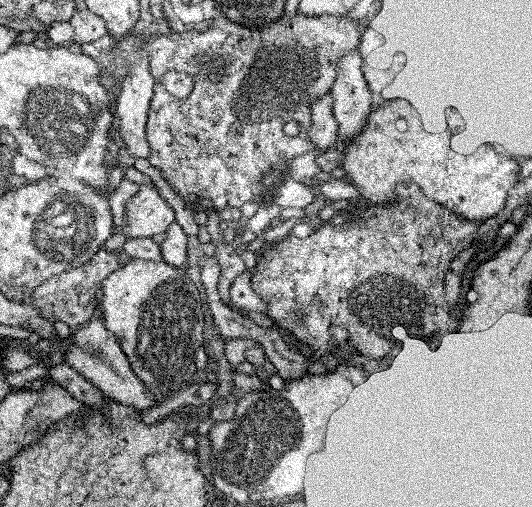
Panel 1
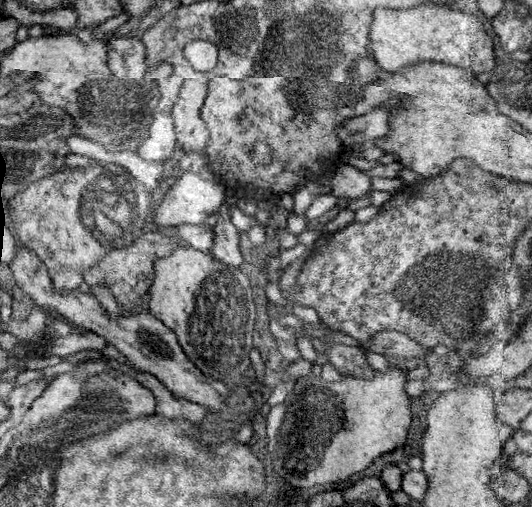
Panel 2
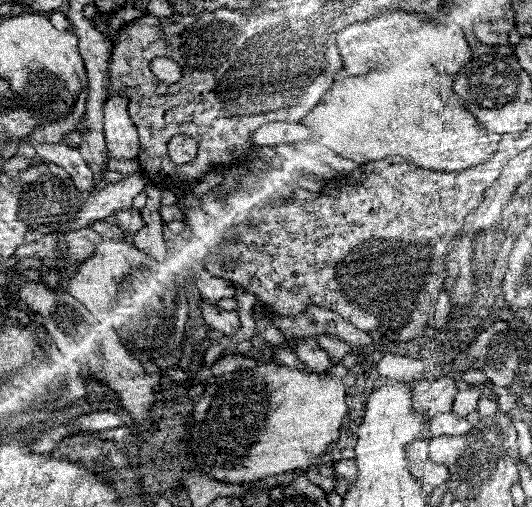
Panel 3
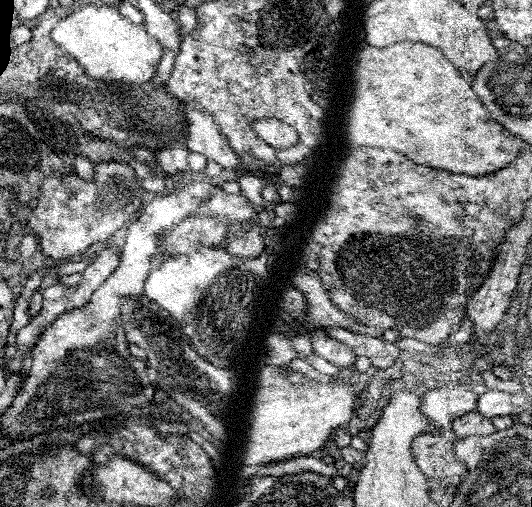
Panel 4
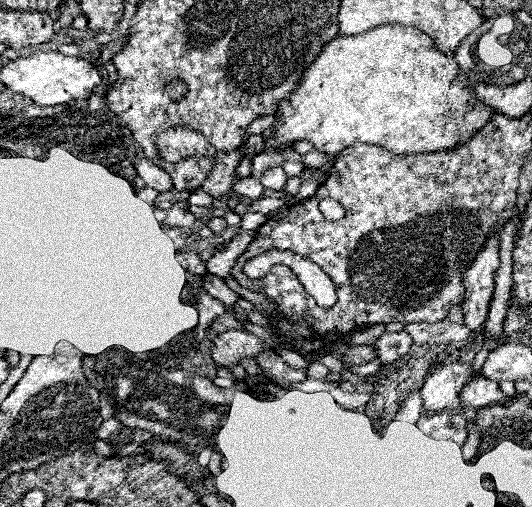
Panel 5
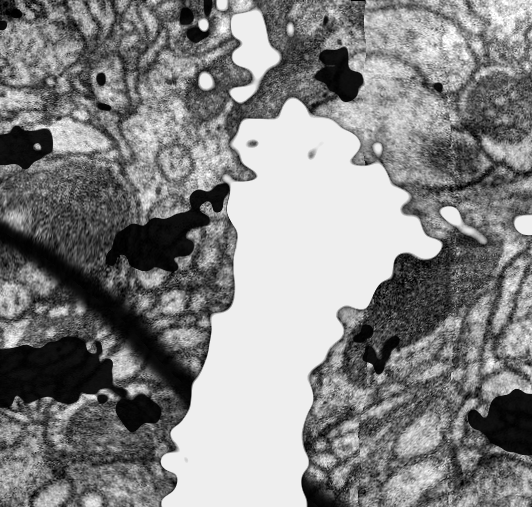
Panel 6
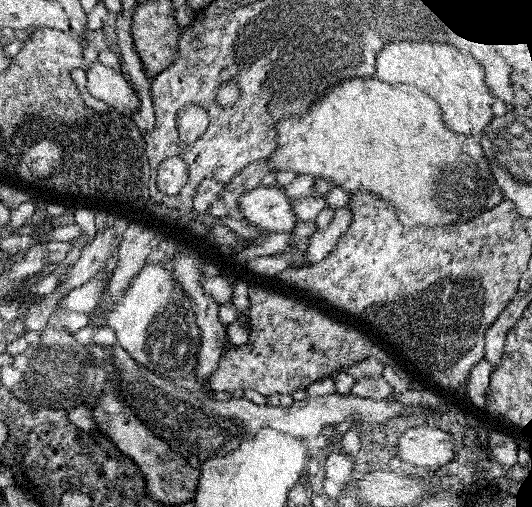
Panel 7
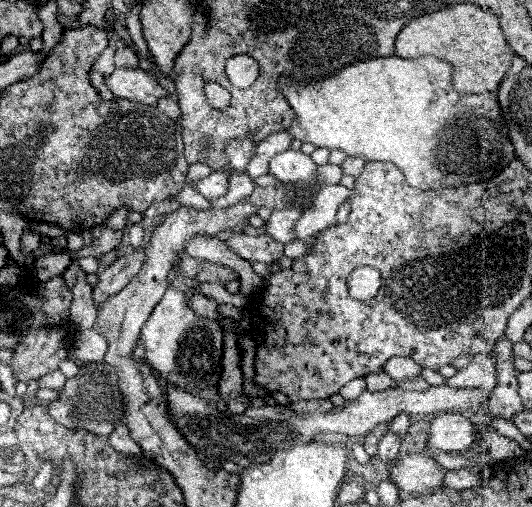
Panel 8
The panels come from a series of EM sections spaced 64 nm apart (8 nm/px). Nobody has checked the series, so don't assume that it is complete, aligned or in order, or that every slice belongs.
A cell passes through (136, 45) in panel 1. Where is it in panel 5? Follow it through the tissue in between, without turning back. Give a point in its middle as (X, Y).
(157, 179)

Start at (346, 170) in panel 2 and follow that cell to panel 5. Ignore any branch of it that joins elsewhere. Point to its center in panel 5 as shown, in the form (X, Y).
(275, 178)

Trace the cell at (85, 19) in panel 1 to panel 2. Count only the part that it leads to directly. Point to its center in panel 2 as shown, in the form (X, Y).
(95, 8)

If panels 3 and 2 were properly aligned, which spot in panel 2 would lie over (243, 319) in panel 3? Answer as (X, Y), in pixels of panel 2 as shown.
(304, 342)

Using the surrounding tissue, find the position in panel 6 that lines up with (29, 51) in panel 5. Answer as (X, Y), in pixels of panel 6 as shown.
(36, 113)

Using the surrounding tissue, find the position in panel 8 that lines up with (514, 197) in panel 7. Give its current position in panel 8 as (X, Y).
(530, 151)

